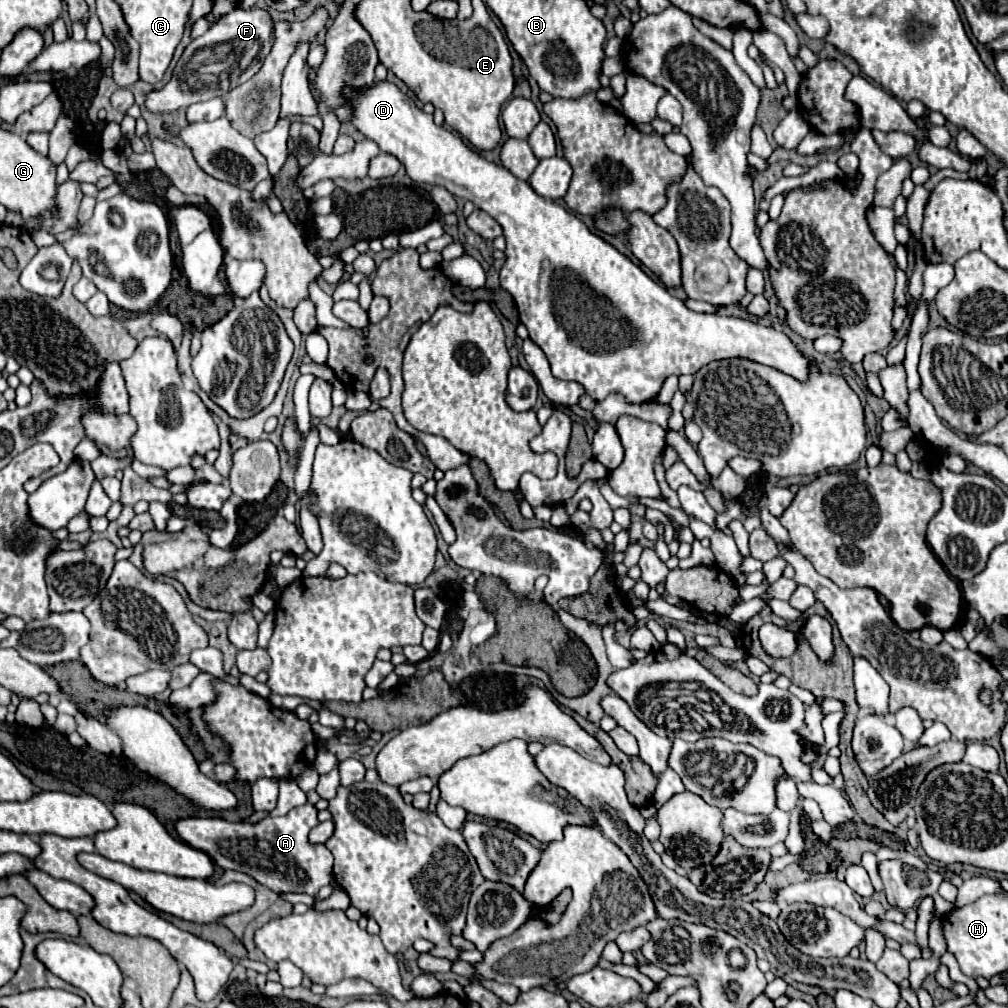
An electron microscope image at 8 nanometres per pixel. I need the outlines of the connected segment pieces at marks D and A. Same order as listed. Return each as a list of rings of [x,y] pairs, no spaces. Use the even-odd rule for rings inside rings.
[[[384,81],[384,83],[374,83],[372,89],[366,89],[366,91],[354,91],[354,89],[344,89],[344,97],[352,101],[352,109],[354,109],[354,117],[352,117],[352,123],[358,127],[358,131],[362,131],[368,139],[376,141],[380,151],[382,153],[390,153],[394,155],[404,167],[406,167],[406,173],[412,181],[416,183],[430,183],[430,185],[440,185],[440,187],[446,187],[452,195],[456,197],[462,197],[462,199],[468,199],[472,201],[478,209],[486,211],[494,221],[500,223],[500,227],[504,229],[504,237],[506,237],[506,263],[500,271],[500,287],[504,291],[508,291],[512,297],[514,297],[514,303],[518,307],[518,313],[520,313],[520,321],[526,325],[528,333],[530,333],[530,339],[546,353],[548,361],[550,361],[550,367],[552,367],[552,373],[554,377],[558,379],[564,379],[564,381],[578,381],[584,385],[586,393],[594,399],[594,401],[604,401],[610,393],[618,391],[622,393],[630,403],[644,403],[644,401],[650,401],[658,395],[662,383],[666,377],[670,375],[694,375],[700,367],[704,367],[706,363],[710,361],[720,361],[720,359],[750,359],[750,361],[756,361],[756,363],[762,363],[762,365],[768,365],[768,367],[774,367],[798,381],[806,381],[810,377],[810,367],[814,365],[812,359],[808,359],[796,345],[794,341],[784,335],[782,331],[776,331],[772,327],[764,327],[764,325],[758,325],[758,323],[752,323],[752,321],[746,321],[746,319],[738,319],[738,317],[720,317],[720,315],[708,315],[708,313],[696,313],[696,311],[690,311],[680,299],[672,297],[668,293],[668,289],[664,285],[658,285],[654,279],[650,279],[638,265],[634,265],[628,257],[624,257],[622,253],[618,253],[612,245],[608,245],[604,239],[600,239],[598,235],[594,235],[574,213],[570,213],[566,207],[562,207],[560,203],[556,201],[550,201],[550,199],[544,199],[540,197],[528,181],[522,181],[518,179],[516,175],[512,175],[506,167],[502,165],[496,165],[496,163],[490,163],[486,161],[482,155],[478,155],[476,151],[472,151],[468,145],[462,143],[460,137],[456,137],[454,133],[450,133],[448,129],[440,127],[440,125],[434,125],[432,121],[432,115],[424,113],[422,109],[418,109],[414,105],[414,101],[410,97],[406,97],[396,85]]]
[[[306,803],[302,807],[294,807],[292,811],[288,811],[282,817],[266,817],[266,819],[258,821],[256,825],[230,823],[230,821],[218,819],[218,817],[206,817],[206,819],[188,817],[188,819],[178,819],[174,829],[184,843],[210,855],[210,859],[214,859],[214,863],[222,869],[234,869],[234,871],[248,873],[250,877],[254,877],[258,883],[266,885],[272,891],[294,891],[294,893],[316,895],[320,887],[324,887],[332,881],[332,853],[324,845],[308,843],[308,831],[316,825],[318,825],[316,809],[314,809],[314,805]]]

